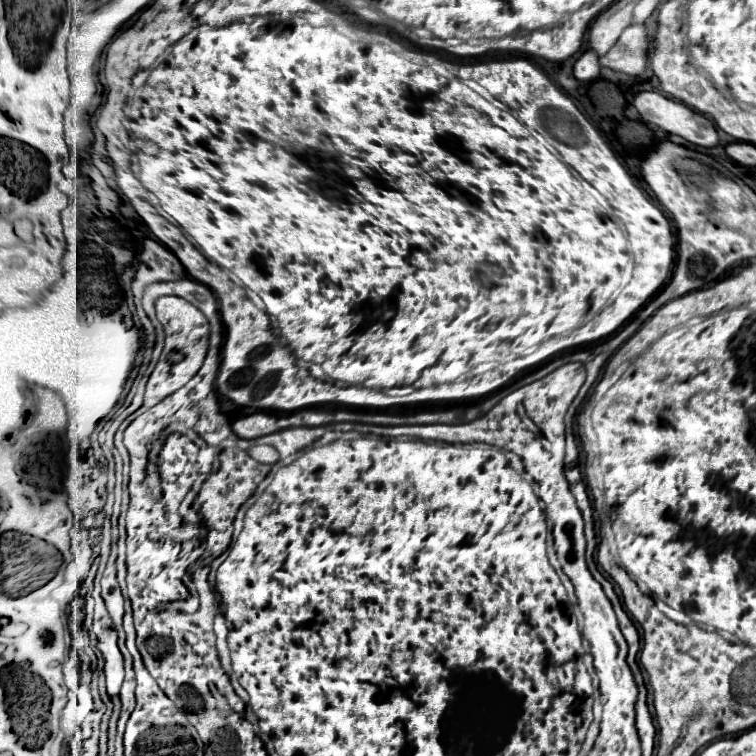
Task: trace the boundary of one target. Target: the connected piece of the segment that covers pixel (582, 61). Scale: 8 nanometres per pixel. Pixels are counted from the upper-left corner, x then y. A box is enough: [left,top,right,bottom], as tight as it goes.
[575,51,599,81]

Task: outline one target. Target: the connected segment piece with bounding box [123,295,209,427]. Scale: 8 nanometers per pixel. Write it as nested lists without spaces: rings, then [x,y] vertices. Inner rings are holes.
[[[165,295],[165,297],[157,299],[155,309],[157,309],[157,319],[161,321],[161,325],[165,329],[165,349],[161,353],[161,359],[159,359],[155,371],[149,377],[143,407],[137,409],[123,423],[123,427],[129,421],[133,421],[137,415],[145,413],[153,405],[157,405],[159,401],[163,401],[165,397],[169,397],[171,393],[175,393],[177,389],[181,389],[199,371],[199,367],[203,365],[203,359],[207,355],[207,347],[209,347],[209,323],[207,323],[205,315],[195,305],[191,305],[185,299],[179,299],[175,295]]]

